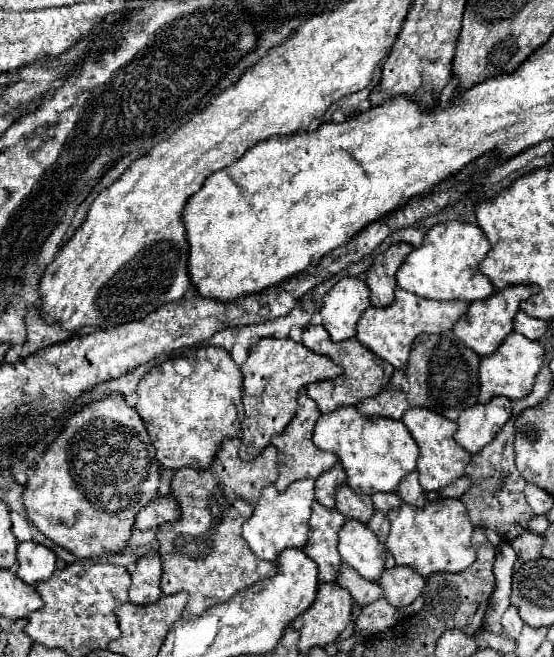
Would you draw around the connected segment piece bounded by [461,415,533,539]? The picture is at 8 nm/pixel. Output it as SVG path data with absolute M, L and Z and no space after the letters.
M513 415L505 427L499 431L499 435L489 443L485 449L481 449L477 455L473 455L471 463L467 465L467 477L473 479L473 487L461 497L465 507L469 509L469 519L477 527L489 527L503 535L505 539L513 539L515 533L527 529L527 523L533 517L531 507L525 501L525 479L515 467L515 453L513 453L513 441L515 441L515 421L519 415Z

